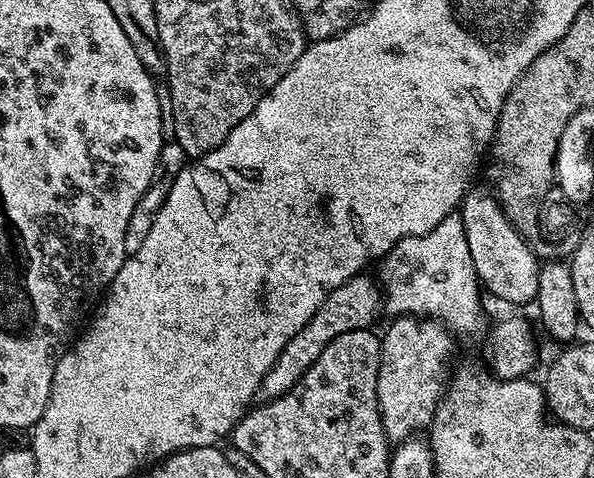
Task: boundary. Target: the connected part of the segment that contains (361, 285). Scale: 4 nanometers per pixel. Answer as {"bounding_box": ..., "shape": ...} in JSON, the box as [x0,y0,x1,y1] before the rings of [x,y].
{"bounding_box":[257,275,382,402],"shape":[[[368,275],[352,277],[346,283],[342,283],[342,287],[330,291],[322,307],[318,307],[314,319],[310,319],[310,323],[306,323],[306,327],[302,327],[302,331],[298,331],[298,335],[294,335],[294,339],[290,339],[286,347],[282,347],[278,359],[274,359],[270,371],[266,371],[258,387],[257,398],[266,402],[286,395],[286,391],[290,391],[290,387],[294,387],[294,383],[302,379],[302,375],[312,366],[314,359],[318,359],[318,355],[326,351],[326,343],[338,339],[338,335],[346,335],[346,331],[369,328],[373,324],[371,321],[376,316],[381,316],[381,313],[382,290],[373,278],[372,281],[368,278]]]}

